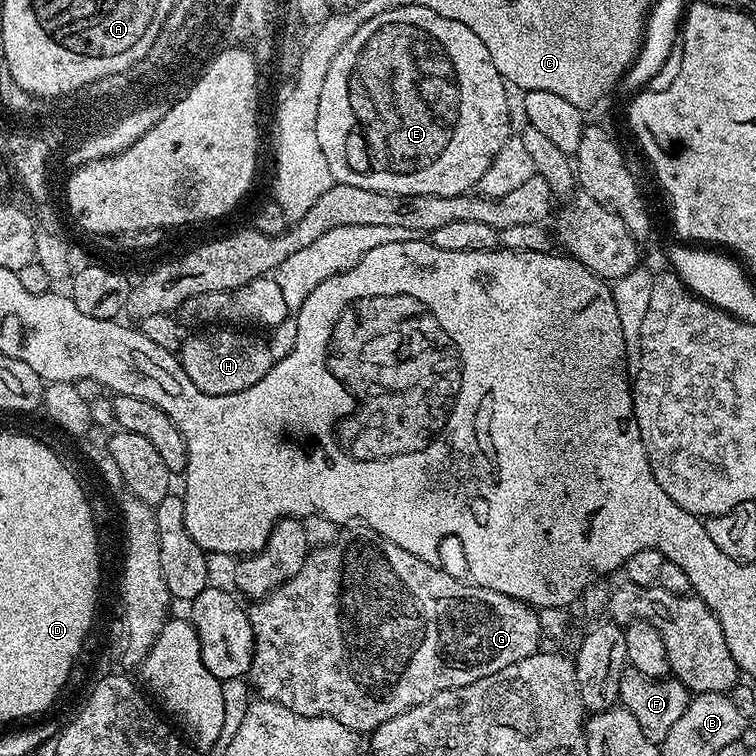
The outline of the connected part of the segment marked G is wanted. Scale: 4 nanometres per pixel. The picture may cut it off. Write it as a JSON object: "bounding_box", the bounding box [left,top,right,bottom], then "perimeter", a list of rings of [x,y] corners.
{"bounding_box":[247,522,542,734],"perimeter":[[[359,522],[345,527],[331,542],[324,542],[321,548],[313,547],[294,578],[275,588],[270,595],[255,601],[252,608],[247,609],[248,621],[252,627],[252,665],[247,674],[251,691],[261,700],[278,702],[286,706],[286,710],[294,710],[294,714],[329,716],[342,722],[342,726],[351,732],[371,734],[378,726],[382,726],[382,722],[434,698],[434,694],[442,694],[442,690],[470,686],[470,682],[478,682],[478,678],[486,678],[486,674],[494,674],[514,662],[522,662],[522,658],[530,658],[538,651],[542,637],[537,609],[489,588],[485,592],[476,592],[476,600],[472,600],[468,582],[455,580],[450,573],[443,572],[436,566],[433,561],[410,554],[410,550],[402,550],[402,546],[394,546],[390,538],[382,538],[382,534]]]}

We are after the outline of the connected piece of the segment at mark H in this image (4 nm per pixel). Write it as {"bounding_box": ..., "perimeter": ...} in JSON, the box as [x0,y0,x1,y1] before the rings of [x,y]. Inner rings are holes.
{"bounding_box":[178,330,274,396],"perimeter":[[[208,330],[197,331],[200,332],[197,336],[189,335],[178,353],[180,365],[186,370],[190,382],[194,382],[194,386],[198,386],[200,392],[205,392],[211,396],[229,396],[238,390],[246,390],[250,386],[262,382],[262,378],[266,378],[266,374],[272,368],[274,361],[272,352],[263,339],[260,341],[256,336],[247,336],[244,333],[247,331],[244,330],[228,330],[232,332],[204,331]]]}

